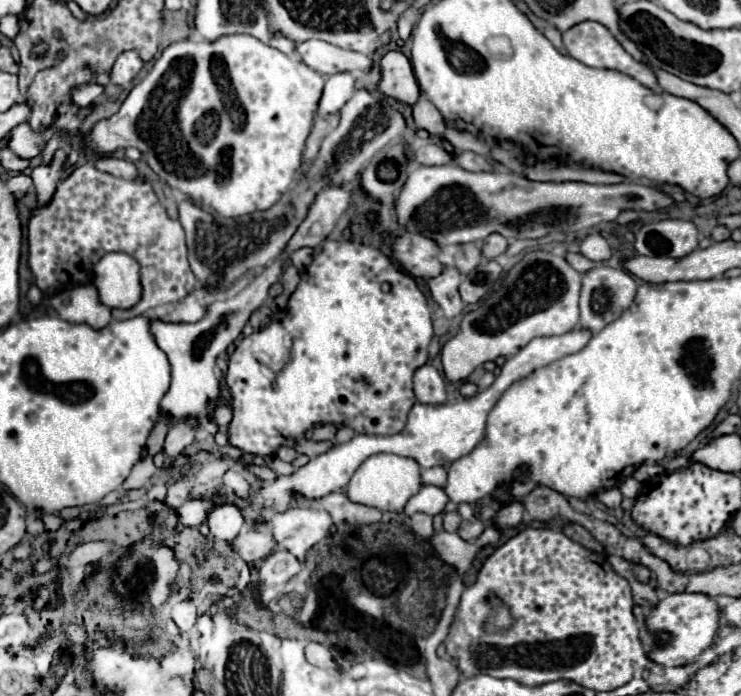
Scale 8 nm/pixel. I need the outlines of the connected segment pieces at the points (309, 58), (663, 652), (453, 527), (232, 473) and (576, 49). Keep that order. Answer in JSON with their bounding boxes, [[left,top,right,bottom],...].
[[297,40,373,74],[647,592,721,666],[443,512,461,532],[223,470,251,498],[563,22,657,88]]

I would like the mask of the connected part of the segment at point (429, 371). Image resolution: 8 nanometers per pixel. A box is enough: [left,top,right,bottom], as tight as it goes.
[415,364,447,404]

